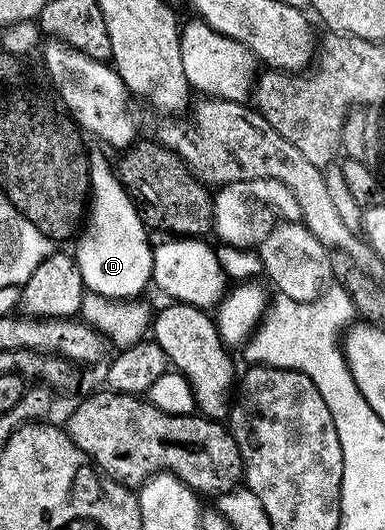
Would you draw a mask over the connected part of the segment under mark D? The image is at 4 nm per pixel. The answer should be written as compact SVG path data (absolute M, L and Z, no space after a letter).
M92 149L89 154L89 161L91 163L91 188L89 191L89 205L85 210L85 221L81 227L81 233L78 235L77 243L79 242L79 247L76 250L73 250L73 257L75 263L79 266L79 271L81 272L81 280L83 281L84 287L92 294L100 294L106 298L113 298L116 300L135 300L140 297L139 294L142 292L146 286L149 286L151 282L151 269L153 268L153 256L151 255L153 249L152 239L147 239L147 234L149 235L148 227L143 221L143 215L141 213L140 207L137 205L134 198L125 187L121 184L119 175L117 173L116 167L113 165L113 162L110 162L105 155L102 154L99 150Z

